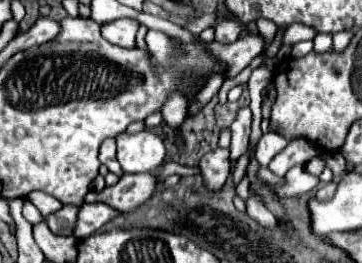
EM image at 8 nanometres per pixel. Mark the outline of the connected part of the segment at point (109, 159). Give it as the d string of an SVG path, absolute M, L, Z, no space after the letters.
M107 138L101 148L99 148L99 160L101 164L105 164L109 168L109 172L115 172L115 174L123 174L117 158L115 158L115 138Z

